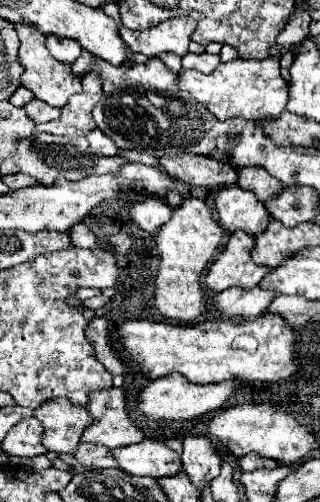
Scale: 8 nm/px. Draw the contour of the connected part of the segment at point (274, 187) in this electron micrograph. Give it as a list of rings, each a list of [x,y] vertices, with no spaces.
[[[236,167],[238,173],[238,181],[236,185],[252,191],[258,201],[266,201],[270,195],[276,195],[278,191],[282,191],[282,183],[278,183],[278,179],[274,179],[268,171],[264,171],[264,167]]]

